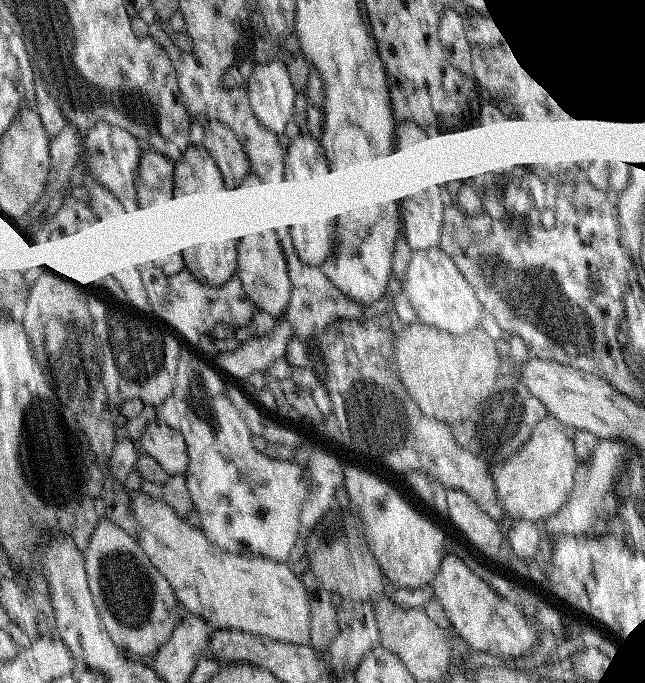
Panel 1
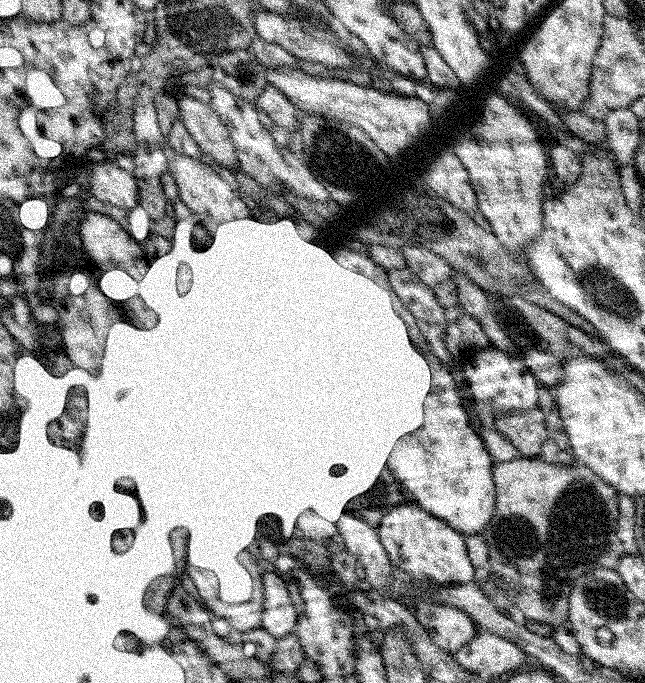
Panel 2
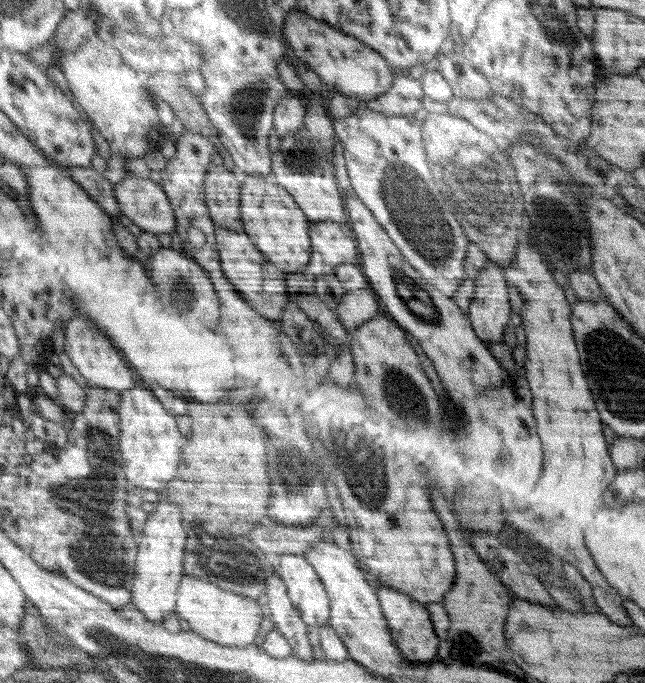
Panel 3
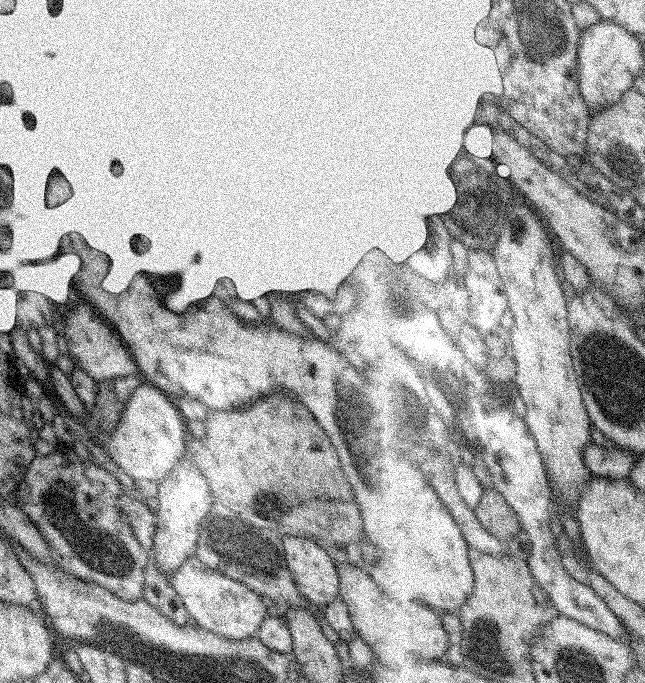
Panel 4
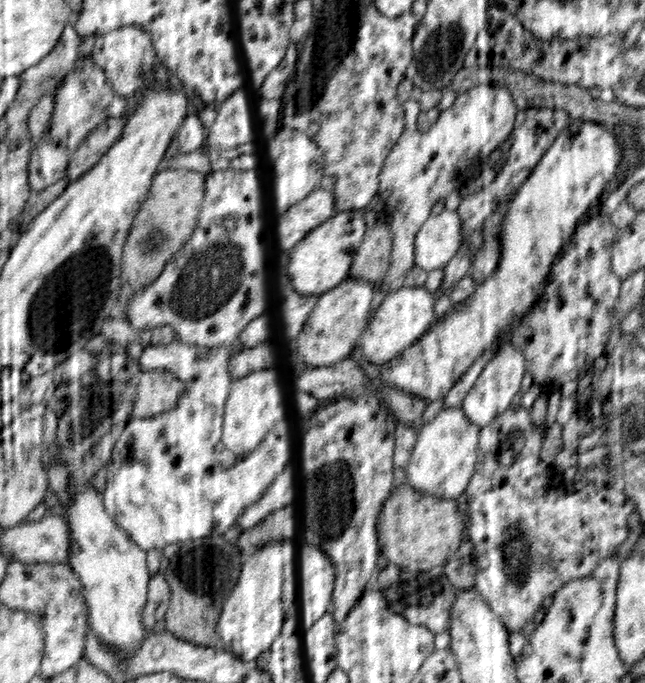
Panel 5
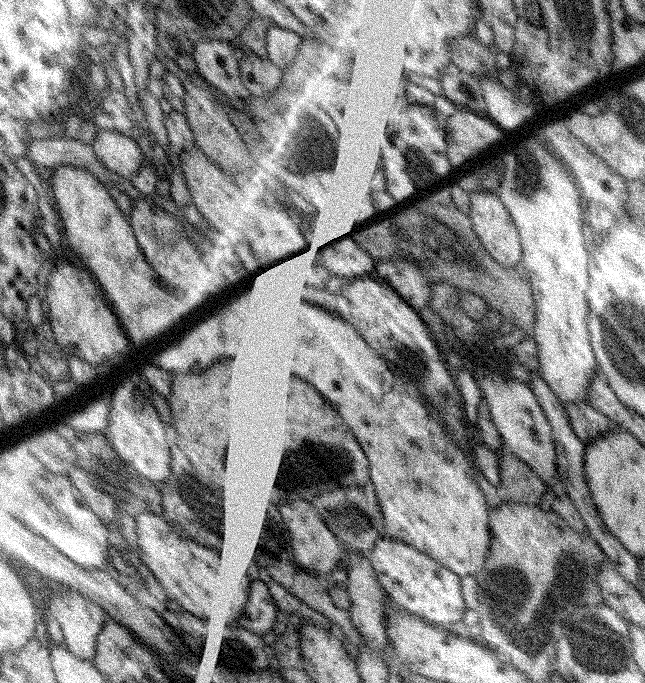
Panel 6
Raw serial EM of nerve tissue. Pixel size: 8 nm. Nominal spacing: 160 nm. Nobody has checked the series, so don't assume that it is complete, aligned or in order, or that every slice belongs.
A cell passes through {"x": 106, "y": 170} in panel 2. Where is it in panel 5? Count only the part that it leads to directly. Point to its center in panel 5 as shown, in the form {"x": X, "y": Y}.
{"x": 440, "y": 241}

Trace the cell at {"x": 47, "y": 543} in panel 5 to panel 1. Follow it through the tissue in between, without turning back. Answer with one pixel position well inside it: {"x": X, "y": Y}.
{"x": 176, "y": 658}

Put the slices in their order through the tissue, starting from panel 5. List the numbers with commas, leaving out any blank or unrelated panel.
5, 1, 3, 4, 6, 2

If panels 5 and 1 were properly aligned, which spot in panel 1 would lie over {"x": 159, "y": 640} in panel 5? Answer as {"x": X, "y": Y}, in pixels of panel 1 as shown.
{"x": 359, "y": 617}

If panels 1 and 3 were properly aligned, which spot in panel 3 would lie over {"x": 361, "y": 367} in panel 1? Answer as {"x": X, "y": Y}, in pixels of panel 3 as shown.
{"x": 256, "y": 419}

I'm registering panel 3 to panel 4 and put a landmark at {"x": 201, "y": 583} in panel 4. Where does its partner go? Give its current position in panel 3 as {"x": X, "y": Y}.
{"x": 194, "y": 591}

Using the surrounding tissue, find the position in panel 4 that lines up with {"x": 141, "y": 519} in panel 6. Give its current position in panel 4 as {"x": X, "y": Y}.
{"x": 182, "y": 557}

